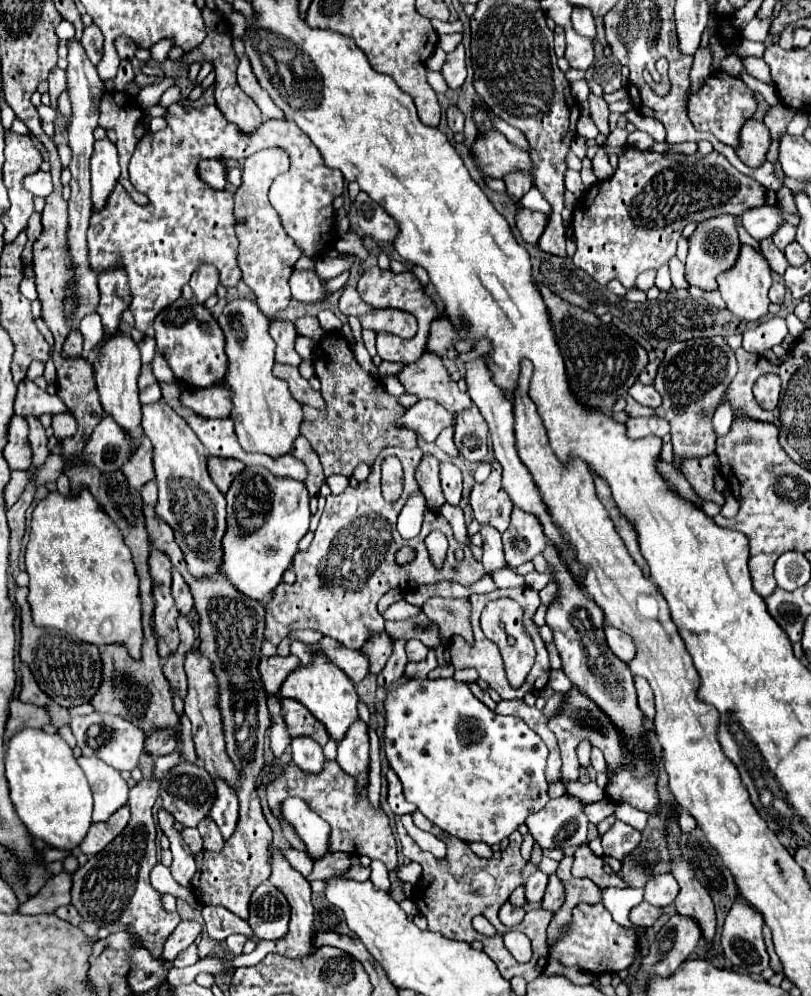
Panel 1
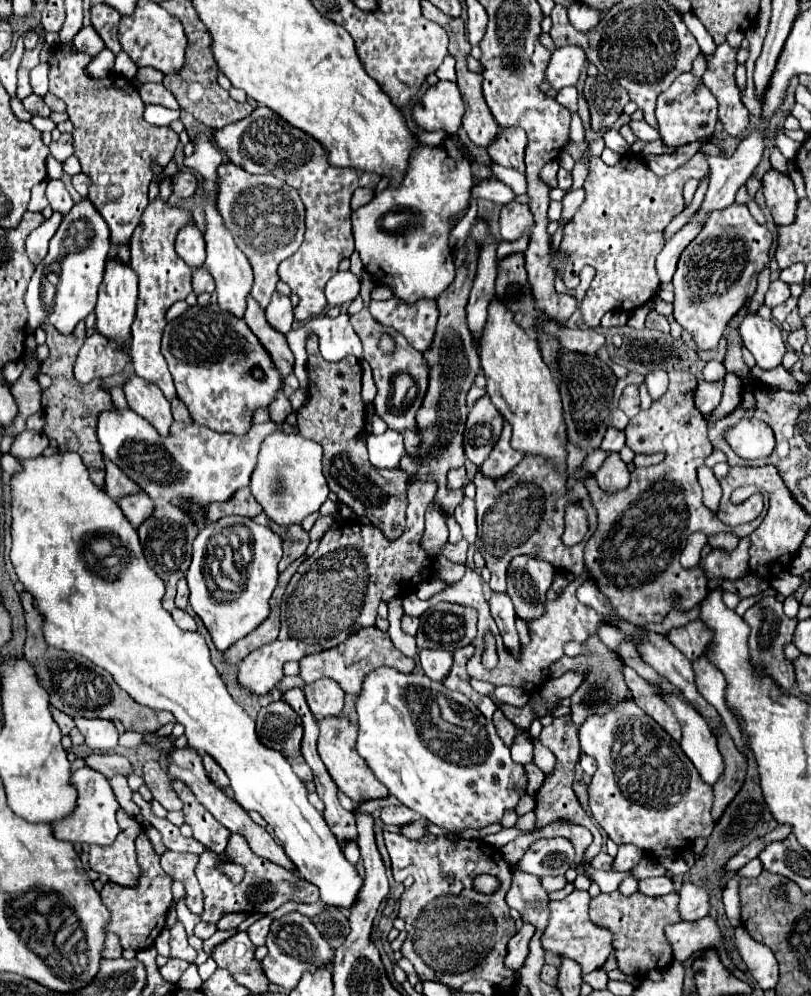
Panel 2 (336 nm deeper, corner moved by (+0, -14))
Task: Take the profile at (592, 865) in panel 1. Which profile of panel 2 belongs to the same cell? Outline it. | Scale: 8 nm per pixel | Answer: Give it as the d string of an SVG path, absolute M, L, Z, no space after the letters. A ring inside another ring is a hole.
M613 891L609 895L601 893L599 897L591 899L591 921L613 933L613 949L621 973L645 979L651 969L665 971L673 963L673 949L671 943L665 939L665 927L681 921L681 917L677 915L677 899L679 893L647 897L641 891L629 897Z

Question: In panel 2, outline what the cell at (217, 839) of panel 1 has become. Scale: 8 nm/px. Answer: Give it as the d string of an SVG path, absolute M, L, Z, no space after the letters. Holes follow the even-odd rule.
M231 835L229 839L229 845L225 849L225 857L227 861L231 863L237 863L245 869L245 877L241 883L233 883L229 881L221 871L219 871L219 855L215 851L209 851L205 849L203 855L199 857L199 863L195 867L195 875L201 883L201 889L203 889L203 895L205 895L205 909L201 913L201 919L207 921L207 923L213 923L217 925L219 919L223 915L229 915L229 913L273 913L277 907L281 907L283 903L287 901L297 901L297 903L315 903L319 899L319 891L313 883L307 883L305 879L301 879L299 875L295 875L293 871L287 871L259 855L255 855L245 837L243 835ZM275 903L273 907L263 907L263 905L271 905Z

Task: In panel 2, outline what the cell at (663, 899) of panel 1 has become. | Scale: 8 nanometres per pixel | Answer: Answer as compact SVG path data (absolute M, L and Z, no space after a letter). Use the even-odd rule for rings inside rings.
M683 883L681 891L681 901L679 901L679 915L683 921L697 921L705 915L709 915L709 893L705 887L697 887L693 883Z

